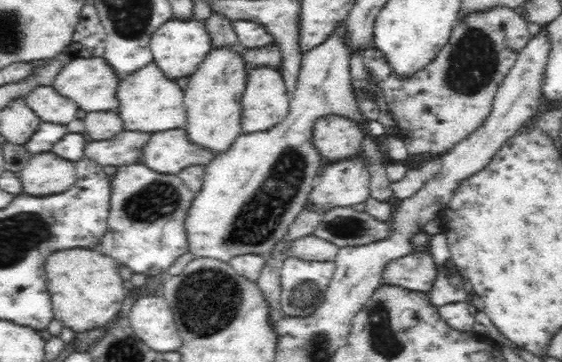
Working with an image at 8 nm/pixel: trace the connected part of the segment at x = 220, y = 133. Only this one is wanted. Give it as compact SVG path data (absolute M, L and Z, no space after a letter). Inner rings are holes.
M220 46L208 52L196 72L188 78L184 90L185 130L190 144L208 150L213 157L224 155L233 146L242 134L241 98L249 71L242 64L235 46Z

